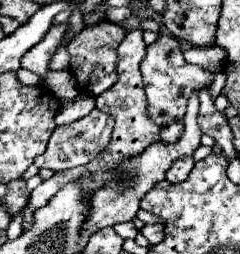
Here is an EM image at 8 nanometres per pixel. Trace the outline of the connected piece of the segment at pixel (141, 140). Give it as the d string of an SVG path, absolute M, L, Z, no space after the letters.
M129 30L129 32L127 32L125 40L123 40L121 46L117 48L117 52L119 52L117 76L119 76L119 78L117 78L117 82L115 82L109 90L105 90L103 94L99 94L99 96L95 98L97 108L103 110L103 112L107 112L107 114L111 114L111 116L115 118L115 130L113 130L111 142L107 144L107 148L103 150L103 154L95 156L95 160L91 160L89 164L83 164L83 166L79 166L79 168L71 168L71 170L63 170L63 172L55 172L55 176L51 176L49 180L41 182L41 184L31 192L29 208L27 208L25 214L23 214L23 228L29 228L33 210L45 206L47 200L49 200L51 196L55 196L65 184L73 182L73 180L79 178L79 176L93 174L91 178L85 180L85 186L83 186L85 190L91 190L91 192L93 192L93 188L99 188L99 186L103 186L107 180L111 180L111 174L115 174L115 168L119 166L121 160L125 160L125 158L129 158L129 156L135 156L135 154L143 152L149 144L161 140L161 138L159 138L159 128L149 120L147 110L145 110L147 100L145 100L145 92L143 92L143 80L141 80L139 64L143 62L143 56L145 56L145 48L147 48L147 46L145 46L141 34L143 34L141 30Z

